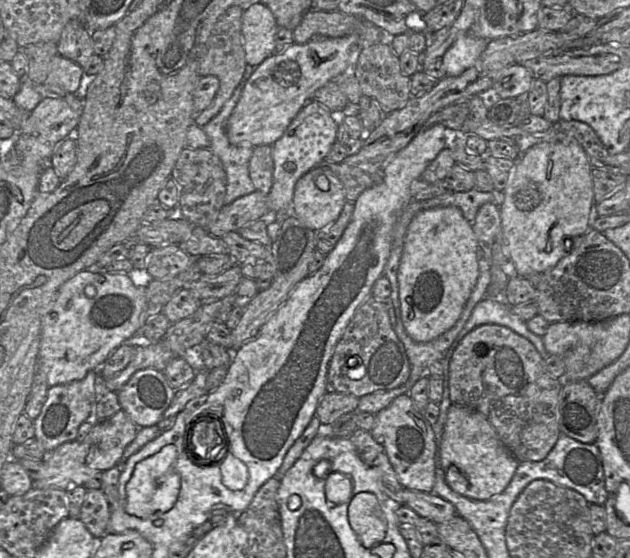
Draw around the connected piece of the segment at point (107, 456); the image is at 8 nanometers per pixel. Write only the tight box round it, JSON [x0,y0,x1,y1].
[33,410,138,491]

